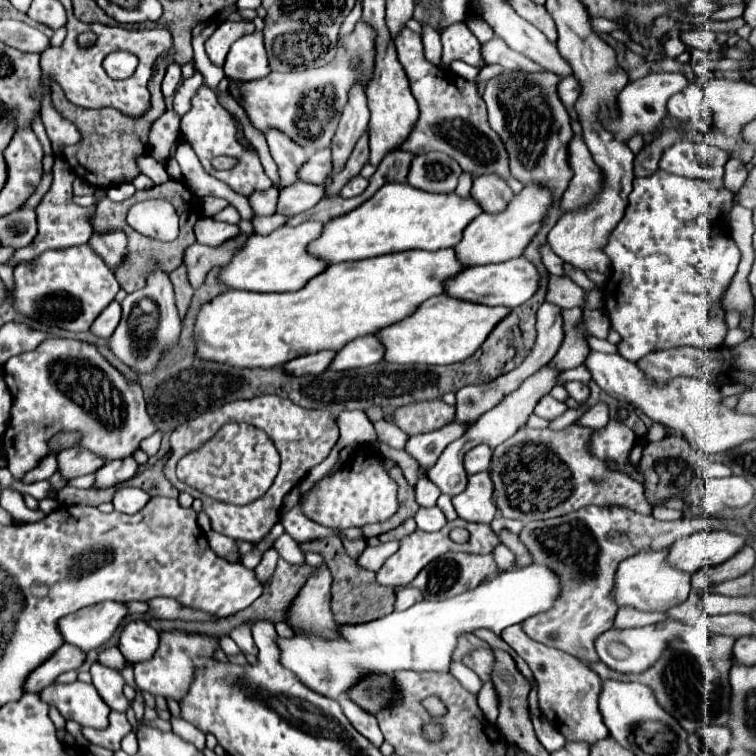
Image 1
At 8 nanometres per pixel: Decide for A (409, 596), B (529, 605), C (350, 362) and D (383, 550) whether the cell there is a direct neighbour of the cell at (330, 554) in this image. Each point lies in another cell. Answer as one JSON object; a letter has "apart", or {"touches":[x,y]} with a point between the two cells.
{"A":{"touches":[395,599]},"B":{"touches":[367,622]},"C":"apart","D":{"touches":[364,568]}}

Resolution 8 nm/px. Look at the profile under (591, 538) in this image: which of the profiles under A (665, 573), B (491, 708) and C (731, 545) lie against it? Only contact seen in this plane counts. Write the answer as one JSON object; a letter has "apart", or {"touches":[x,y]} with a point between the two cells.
{"A":{"touches":[618,567]},"B":"apart","C":{"touches":[715,529]}}

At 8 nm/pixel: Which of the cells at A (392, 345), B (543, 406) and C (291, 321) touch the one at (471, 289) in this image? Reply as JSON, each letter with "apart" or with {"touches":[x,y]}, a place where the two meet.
{"A":{"touches":[476,302]},"B":"apart","C":{"touches":[451,278]}}

